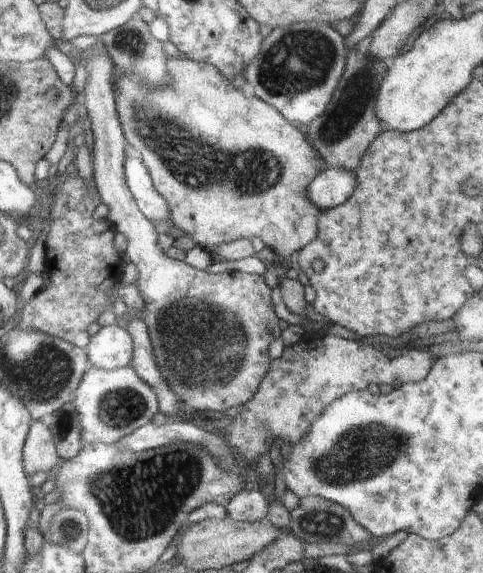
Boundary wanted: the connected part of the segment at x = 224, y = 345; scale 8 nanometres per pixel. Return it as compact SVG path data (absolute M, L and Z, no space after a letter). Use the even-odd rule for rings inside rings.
M97 42L96 45L93 45L89 48L90 54L86 57L86 71L88 72L88 78L84 83L84 100L82 101L83 113L86 116L86 121L83 126L86 126L92 130L94 148L92 153L92 175L94 180L94 186L96 191L100 196L101 204L107 206L108 214L106 218L112 224L116 232L121 232L123 236L127 239L127 249L124 251L127 256L129 256L130 261L137 266L139 269L139 278L135 282L140 290L141 296L143 297L145 303L145 312L142 319L147 325L148 333L150 334L150 339L153 347L153 354L155 355L155 360L159 370L162 372L163 378L167 381L169 388L179 397L180 402L185 402L185 408L193 410L193 412L201 412L202 414L220 415L229 408L233 406L241 406L246 402L249 402L254 394L257 392L259 385L261 384L262 378L266 375L266 372L270 369L270 362L272 361L271 355L268 353L269 344L275 340L275 338L281 336L282 330L279 328L280 318L275 314L274 306L272 303L272 289L265 282L264 275L254 275L252 273L244 272L229 272L217 274L208 274L205 271L196 269L184 261L178 261L172 258L169 258L163 249L157 247L157 235L155 228L151 221L141 212L141 209L137 206L137 203L134 201L132 194L129 192L129 189L126 185L126 180L124 177L124 148L127 144L116 109L116 104L114 101L114 78L115 78L115 66L106 48L102 45L101 42Z

